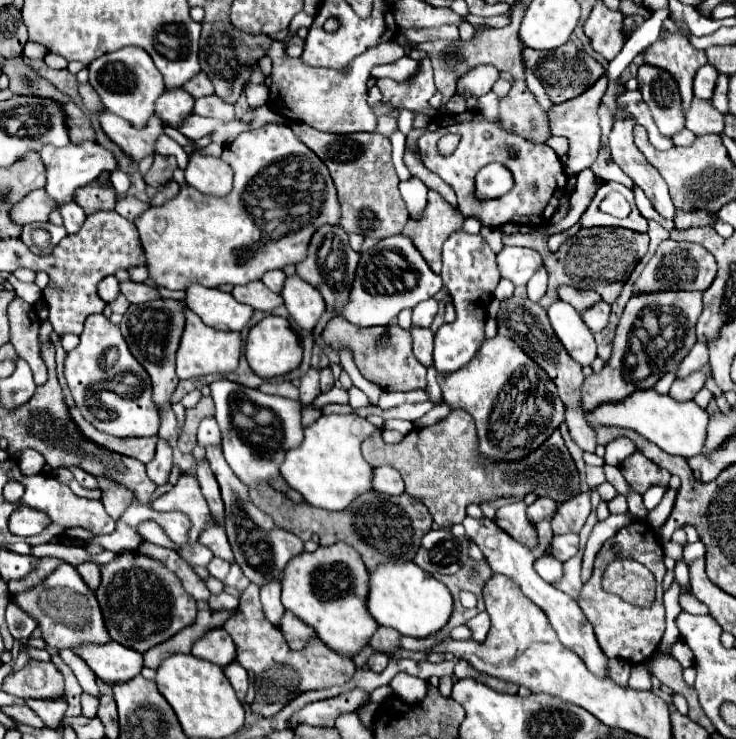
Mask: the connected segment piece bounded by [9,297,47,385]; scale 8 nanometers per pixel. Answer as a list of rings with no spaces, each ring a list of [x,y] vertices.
[[[17,297],[9,305],[9,325],[11,325],[11,345],[15,347],[17,355],[29,363],[35,383],[43,385],[47,381],[47,365],[41,357],[41,343],[39,343],[41,319],[37,317],[35,307]]]

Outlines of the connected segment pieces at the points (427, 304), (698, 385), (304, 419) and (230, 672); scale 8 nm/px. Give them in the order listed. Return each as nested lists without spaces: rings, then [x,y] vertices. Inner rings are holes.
[[[427,299],[413,309],[413,323],[419,327],[429,327],[437,315],[437,301]]]
[[[705,365],[703,369],[695,371],[695,373],[687,375],[687,377],[683,377],[683,379],[677,379],[677,381],[671,385],[669,395],[675,397],[677,401],[689,401],[689,399],[693,399],[693,397],[705,387],[705,381],[707,381],[711,375],[713,375],[711,365]]]
[[[303,405],[303,409],[301,409],[301,423],[307,427],[307,425],[315,423],[321,415],[323,415],[321,409],[315,409],[315,407],[311,407],[311,405]]]
[[[233,661],[233,663],[229,663],[227,667],[223,667],[223,673],[225,673],[227,679],[231,681],[237,699],[243,701],[245,695],[247,695],[247,689],[249,689],[249,675],[247,675],[247,671],[245,671],[237,661]]]

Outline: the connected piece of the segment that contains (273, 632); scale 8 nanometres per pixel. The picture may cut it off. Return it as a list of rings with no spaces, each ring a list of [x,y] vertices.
[[[255,583],[243,591],[239,613],[233,615],[223,629],[231,635],[237,647],[237,661],[255,675],[255,701],[251,703],[251,709],[261,717],[273,717],[283,705],[287,705],[287,701],[303,691],[343,685],[355,673],[355,663],[349,657],[327,649],[321,641],[311,641],[303,651],[291,651],[283,641],[283,633],[265,619],[259,603],[259,587]]]

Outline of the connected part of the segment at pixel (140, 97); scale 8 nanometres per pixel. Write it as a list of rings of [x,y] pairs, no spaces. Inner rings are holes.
[[[125,47],[115,53],[101,55],[97,61],[89,65],[89,83],[101,97],[101,103],[107,111],[127,119],[135,127],[143,127],[151,113],[155,113],[155,99],[163,93],[163,77],[151,57],[139,47]]]

